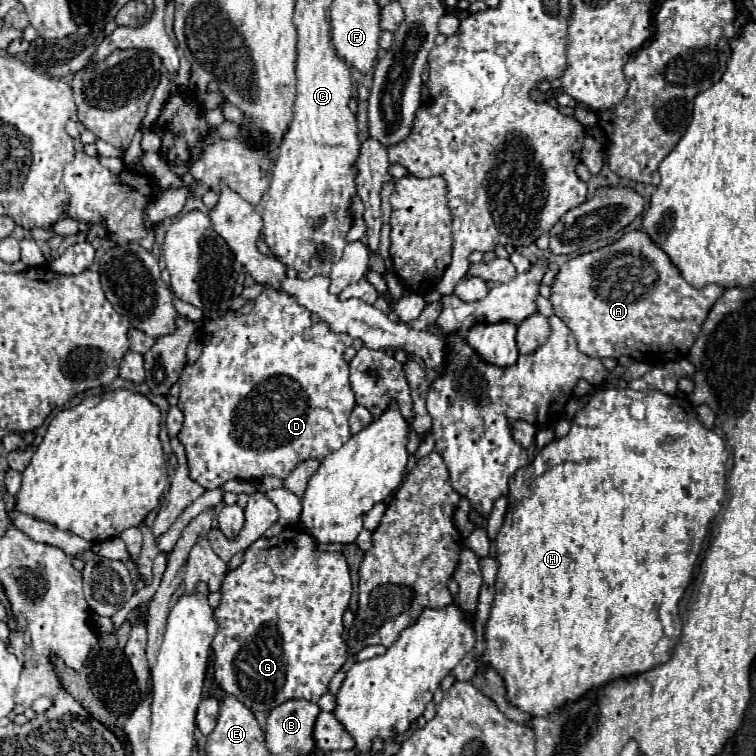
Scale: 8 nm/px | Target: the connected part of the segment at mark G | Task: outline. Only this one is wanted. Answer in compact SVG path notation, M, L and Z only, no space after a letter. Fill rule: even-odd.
M286 527L276 537L254 541L244 551L242 565L226 573L220 593L220 605L214 609L218 633L212 641L218 685L252 711L272 711L288 699L318 703L334 673L348 659L342 615L350 601L352 581L346 557L340 551L320 551L306 531Z

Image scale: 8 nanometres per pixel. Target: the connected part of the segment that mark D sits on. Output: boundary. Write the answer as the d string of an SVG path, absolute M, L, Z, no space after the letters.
M266 287L254 301L254 309L248 315L236 315L234 311L228 311L224 317L218 319L206 319L201 328L202 336L200 339L203 345L202 353L196 363L188 363L178 379L180 385L180 403L184 405L184 425L182 431L178 433L180 443L186 447L188 455L188 467L190 467L190 477L200 483L204 489L216 489L224 485L230 479L244 479L244 481L258 481L262 477L278 477L286 479L292 469L306 461L306 459L318 459L322 461L328 453L334 449L340 449L350 437L350 425L348 417L352 413L352 407L356 405L352 387L349 379L349 363L344 359L346 347L353 347L354 340L350 335L344 333L332 333L328 331L326 323L312 323L310 311L292 299L292 295L284 295L276 289Z

